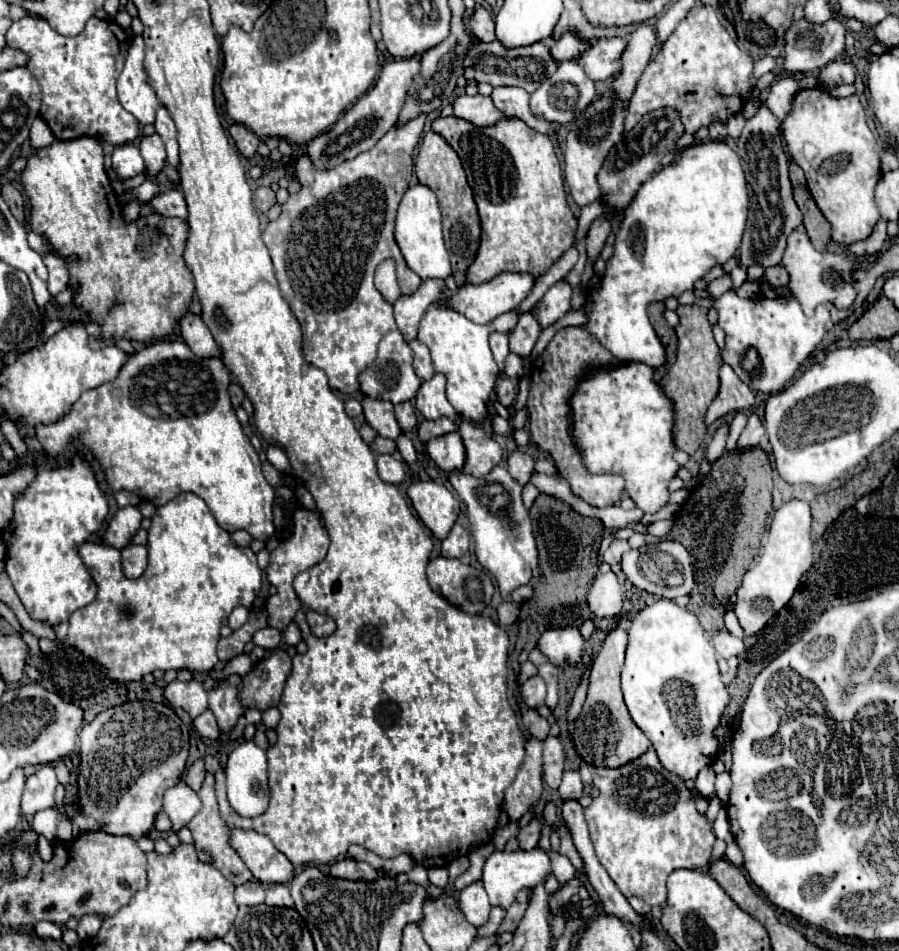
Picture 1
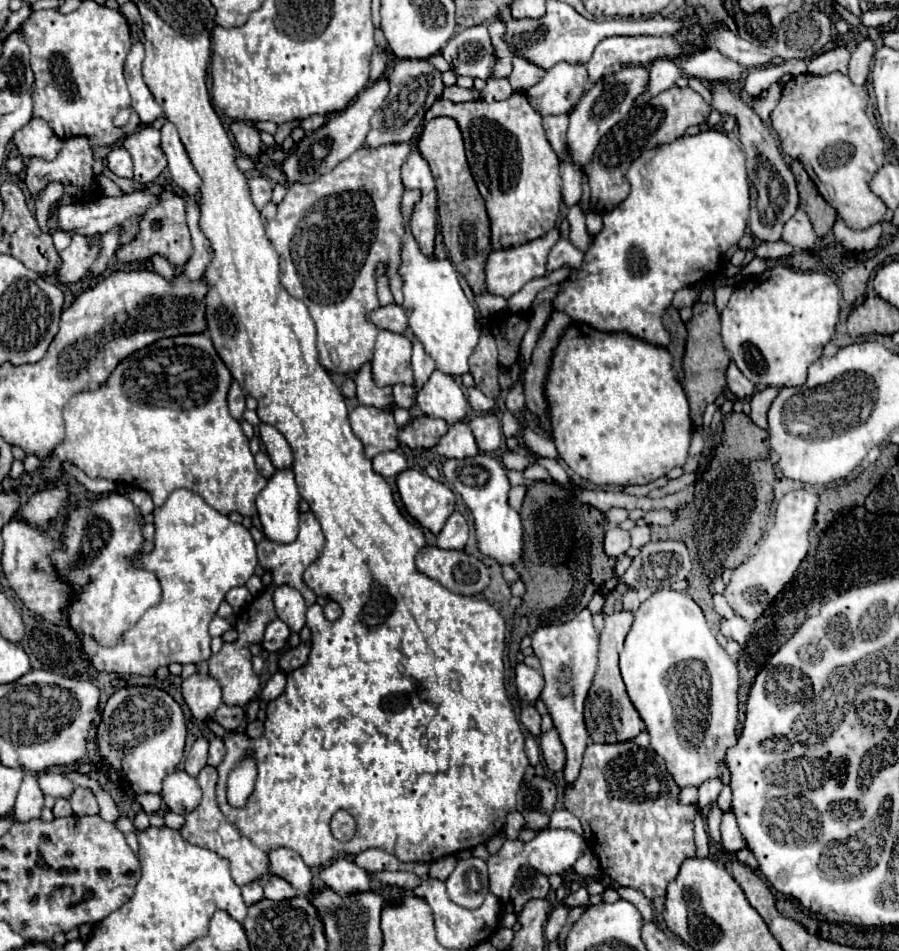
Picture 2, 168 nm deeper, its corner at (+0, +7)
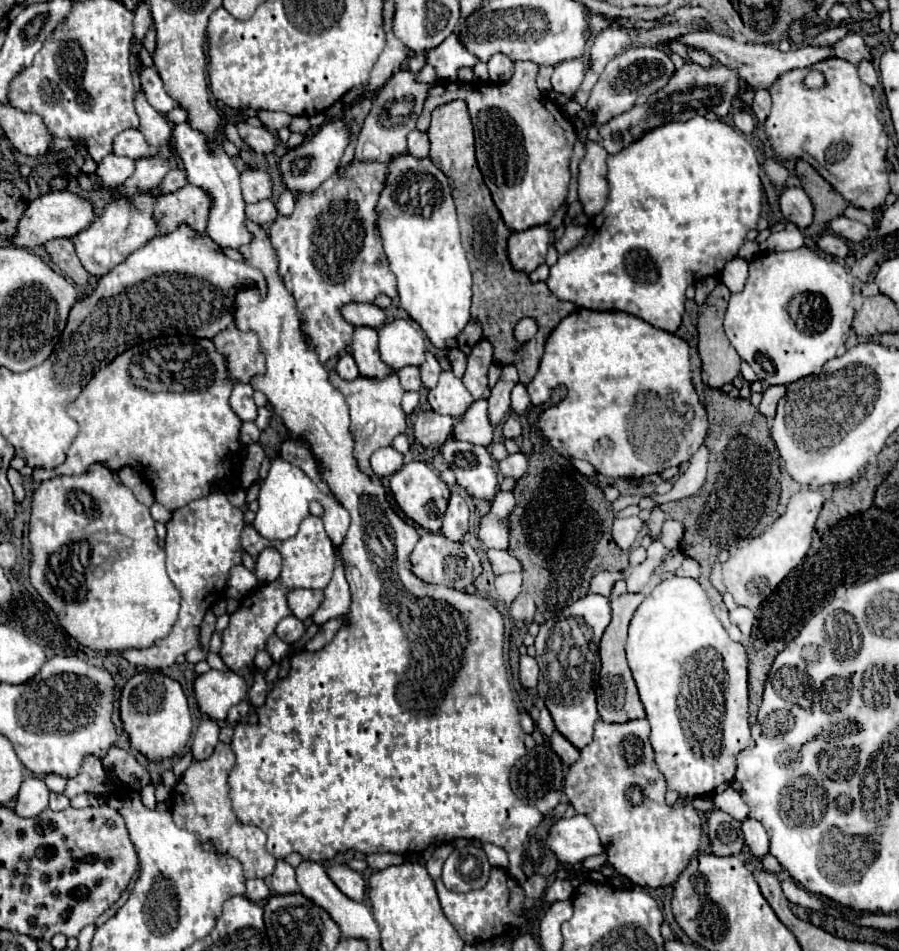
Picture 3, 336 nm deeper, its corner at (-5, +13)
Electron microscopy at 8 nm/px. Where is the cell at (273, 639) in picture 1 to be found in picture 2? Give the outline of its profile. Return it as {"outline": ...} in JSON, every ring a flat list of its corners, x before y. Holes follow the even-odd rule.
{"outline":[[279,618,273,620,267,630,265,630,265,638,263,638,263,648,269,652,279,652,281,648,285,648,287,638,289,638,291,630,285,622,281,622]]}

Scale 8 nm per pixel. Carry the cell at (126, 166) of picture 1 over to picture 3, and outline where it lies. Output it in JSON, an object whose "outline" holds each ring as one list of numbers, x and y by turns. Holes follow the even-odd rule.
{"outline":[[108,154,98,164,98,170,96,170,96,176,100,178,100,182,102,182,104,188,120,186,132,174,134,174,134,160,126,158,126,156,116,156,116,154]]}

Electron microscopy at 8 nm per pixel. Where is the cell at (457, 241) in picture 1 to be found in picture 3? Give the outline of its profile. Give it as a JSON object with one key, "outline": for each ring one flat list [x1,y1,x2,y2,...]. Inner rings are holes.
{"outline":[[454,100,448,102,444,106,438,106,432,112,432,124,428,128,428,138,430,138,430,160,434,162,434,166,438,166,452,188,452,198,456,202,456,210,458,210,458,222,460,222,460,232,462,232,462,246,466,250,466,258,470,262,472,268,472,276,474,276,474,296,472,296,472,320,480,320,484,324,484,336,492,340,494,346,494,362,498,364,518,364,518,362,534,362,532,358,540,360,540,352,544,350,546,338,550,336,550,332,560,324,562,318,566,318,570,312,576,310,576,306,572,302,562,302,558,298,554,298,554,294,548,290,546,282,536,282,532,284,528,280,526,274,522,272,514,272,508,258,506,258,506,240,512,234,506,224,502,222,502,216,498,212,498,208,494,206,492,198,490,198,490,190,486,188,482,174,478,170,476,164,476,156,474,156,474,130,472,130,472,122,466,110,466,102,462,100],[522,318,534,318,538,324,538,332,534,336,534,344,520,344,514,338,514,326,522,320]]}

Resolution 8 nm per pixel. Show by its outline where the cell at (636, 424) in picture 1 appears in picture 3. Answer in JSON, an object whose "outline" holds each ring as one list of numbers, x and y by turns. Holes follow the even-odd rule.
{"outline":[[572,312,548,336,538,374,528,384,532,400,548,400,554,388,568,388,566,398,538,420,544,438,558,454,586,460,608,478,642,478,688,462,708,428,706,410,690,382,688,352,688,342,632,314],[688,404,696,404,696,420,694,414,690,420]]}

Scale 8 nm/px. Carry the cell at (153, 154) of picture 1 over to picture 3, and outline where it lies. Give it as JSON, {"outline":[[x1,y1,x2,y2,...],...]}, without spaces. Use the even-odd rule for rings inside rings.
{"outline":[[124,130,114,140,114,154,122,154,122,156,128,156,132,160,154,158,160,154,160,146,146,142,146,138,140,130]]}

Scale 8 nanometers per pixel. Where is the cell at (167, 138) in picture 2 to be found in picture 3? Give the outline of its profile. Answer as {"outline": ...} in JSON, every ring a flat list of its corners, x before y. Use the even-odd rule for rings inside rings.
{"outline":[[176,124,174,126,174,130,172,130,172,146,174,146,174,150,178,152,178,156,180,156,182,164,184,164,188,182,202,188,208,194,208,198,212,200,206,234,218,246,238,248,238,246,250,242,250,234,244,228,244,206,246,204,244,204,242,192,240,192,240,178,238,178,240,172,236,170,234,162,226,156,222,146,210,144,204,134,190,128,188,124]]}

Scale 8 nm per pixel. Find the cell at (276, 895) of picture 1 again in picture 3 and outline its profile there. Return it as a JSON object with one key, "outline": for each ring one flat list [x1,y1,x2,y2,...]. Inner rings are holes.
{"outline":[[280,860,274,874,272,874,272,890,276,894,294,894,298,892,298,884,296,884,296,876,294,876,294,868]]}

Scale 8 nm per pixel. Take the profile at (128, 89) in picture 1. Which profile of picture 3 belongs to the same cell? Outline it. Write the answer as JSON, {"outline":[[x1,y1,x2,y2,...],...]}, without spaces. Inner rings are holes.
{"outline":[[142,66,140,68,140,88,148,100,148,104,158,110,160,114,168,114,172,108,176,108,178,104,166,94,162,80,158,76,158,72,152,66]]}

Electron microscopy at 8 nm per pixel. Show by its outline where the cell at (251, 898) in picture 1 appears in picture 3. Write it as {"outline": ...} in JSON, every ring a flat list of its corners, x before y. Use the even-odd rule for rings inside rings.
{"outline":[[246,880,246,896,252,900,262,900,270,896,270,890,264,880]]}

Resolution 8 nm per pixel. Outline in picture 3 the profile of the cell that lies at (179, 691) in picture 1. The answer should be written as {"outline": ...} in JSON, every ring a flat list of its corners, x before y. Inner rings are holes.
{"outline":[[208,670,194,682,194,694,200,712,218,722,226,720,226,714,232,706,246,700,246,690,244,678,234,672]]}

